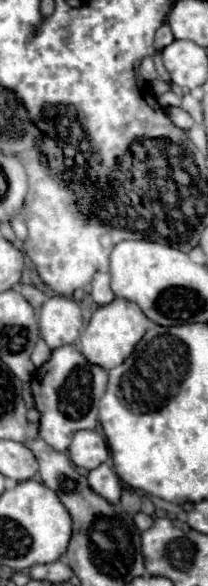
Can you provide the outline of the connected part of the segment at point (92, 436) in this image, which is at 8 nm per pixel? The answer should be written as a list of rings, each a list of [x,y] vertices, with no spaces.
[[[78,431],[68,447],[68,455],[74,465],[96,469],[108,459],[108,445],[106,439],[96,431]]]

